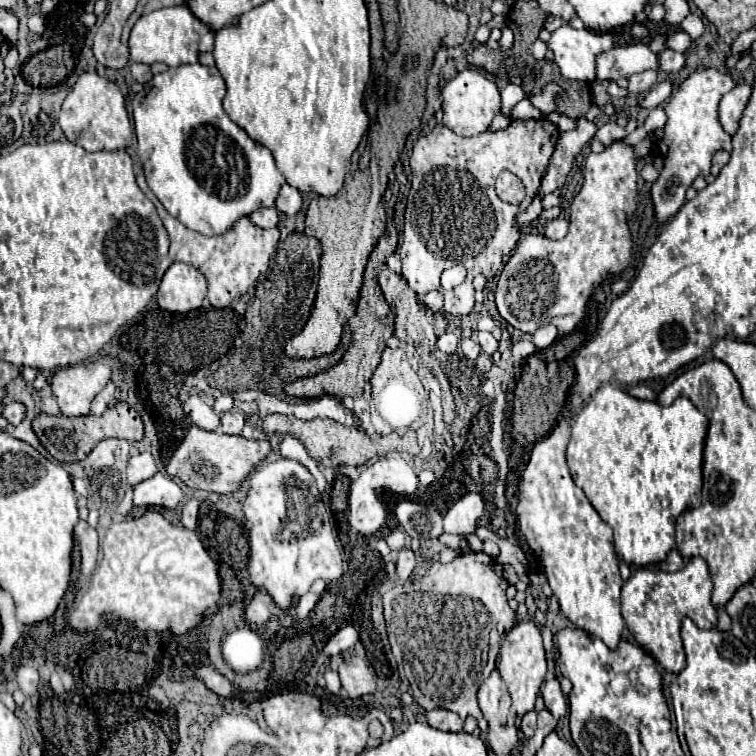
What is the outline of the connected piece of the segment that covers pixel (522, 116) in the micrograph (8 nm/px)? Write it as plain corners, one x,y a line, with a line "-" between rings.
523,98
513,110
511,110
511,118
515,120
527,120
527,118
543,118
543,114
531,106
531,102
527,98

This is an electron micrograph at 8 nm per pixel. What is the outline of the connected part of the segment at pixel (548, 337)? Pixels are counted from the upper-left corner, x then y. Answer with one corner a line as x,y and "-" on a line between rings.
547,324
547,326
541,326
533,336
531,336
531,342
539,348
539,350
545,350
549,348
553,342
557,340
557,328
553,324

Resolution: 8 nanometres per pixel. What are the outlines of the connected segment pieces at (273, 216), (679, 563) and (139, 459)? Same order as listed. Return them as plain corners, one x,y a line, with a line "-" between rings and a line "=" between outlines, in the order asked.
259,208
255,210
251,216
253,224
257,224
259,228
275,228
279,222
279,214
275,208
=
671,550
665,560
657,562
657,568
663,572
675,572
675,570
681,570
683,566
685,566
685,560
679,556
677,550
=
141,452
129,458
126,469
129,488
133,489
135,484
139,484
155,474
157,474
157,466
155,466
153,456
149,452

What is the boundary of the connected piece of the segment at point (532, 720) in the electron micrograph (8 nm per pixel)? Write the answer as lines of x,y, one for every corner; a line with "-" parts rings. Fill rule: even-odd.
527,712
521,720
521,732
531,738
531,734
535,734
535,724
537,724
537,712

